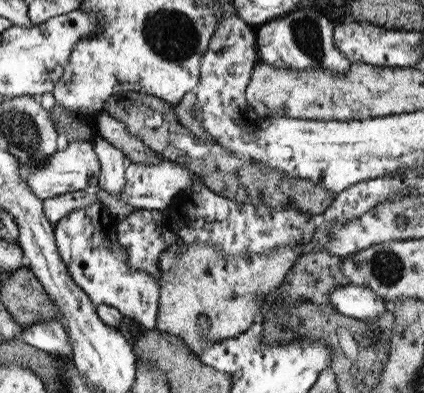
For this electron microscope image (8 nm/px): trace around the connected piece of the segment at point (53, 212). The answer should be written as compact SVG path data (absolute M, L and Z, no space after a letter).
M84 187L82 190L44 199L42 200L42 206L45 217L47 217L51 225L55 226L60 219L67 217L76 209L81 209L97 202L95 189Z

